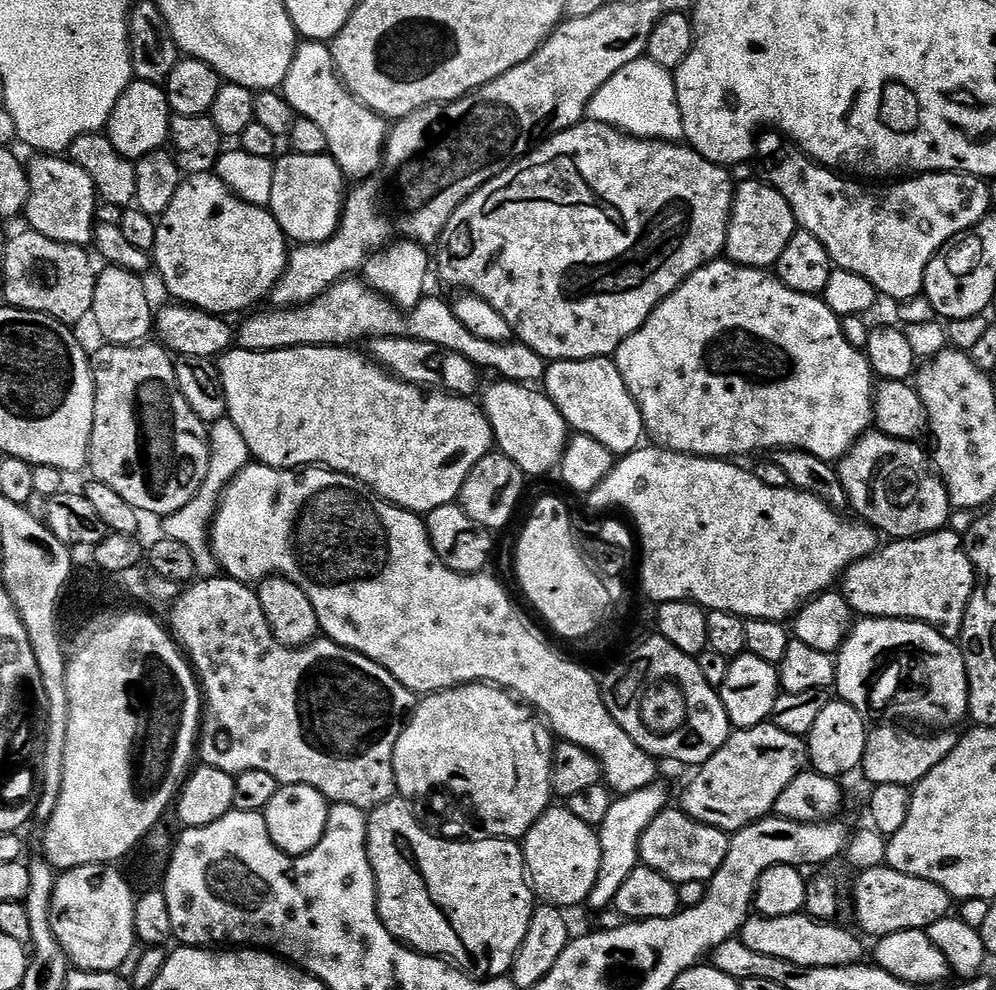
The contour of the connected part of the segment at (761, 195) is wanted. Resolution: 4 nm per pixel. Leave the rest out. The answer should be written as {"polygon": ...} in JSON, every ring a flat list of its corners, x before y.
{"polygon":[[760,180,735,185,732,211,728,217,726,256,734,264,768,270,778,262,778,258,782,258,782,250,786,250,786,242,790,242,798,225,790,202,786,202,786,198,782,198,771,184]]}

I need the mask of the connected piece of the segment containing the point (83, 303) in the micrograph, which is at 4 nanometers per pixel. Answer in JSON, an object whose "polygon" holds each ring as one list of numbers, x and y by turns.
{"polygon":[[23,230,4,248,4,296,14,308,25,308,53,316,63,324,76,326,92,310,97,273,79,244,54,242,42,234]]}

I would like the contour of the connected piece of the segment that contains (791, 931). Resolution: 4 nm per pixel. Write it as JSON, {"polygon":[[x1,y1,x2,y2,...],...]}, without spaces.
{"polygon":[[807,914,794,916,762,916,749,915,742,929,742,939,750,950,758,950,758,954,770,954,773,958,786,958,786,962,794,962,798,966,817,968,818,966,846,966,847,964,859,964,865,959,864,948,860,945,861,937,855,931,847,932,839,928,839,923,813,920]]}

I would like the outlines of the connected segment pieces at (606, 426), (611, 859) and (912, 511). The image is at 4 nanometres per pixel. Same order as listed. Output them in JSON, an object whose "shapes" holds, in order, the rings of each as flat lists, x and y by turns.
{"shapes":[[[599,356,593,360,551,361,542,384,569,429,602,442,602,446,609,448,617,457,627,456,641,447,643,440,640,439,646,436,642,414,630,390,626,390,626,382,622,382,615,359]],[[657,782,646,786,642,790,625,792,619,798,613,799,610,810,606,813,606,822,602,822,598,829,602,862,598,866,598,880,594,882,594,890,590,890,587,907,604,908,615,901,622,882,630,878,630,874,641,863,640,839,658,813,669,807,668,792]],[[869,430,856,441,856,445,838,461,840,481,848,495,851,511,856,511,863,523,888,535,892,540,913,540,915,536,929,536,931,532,947,529,954,511,948,487,934,471,930,456,920,449,919,443,895,440,879,430]]]}

